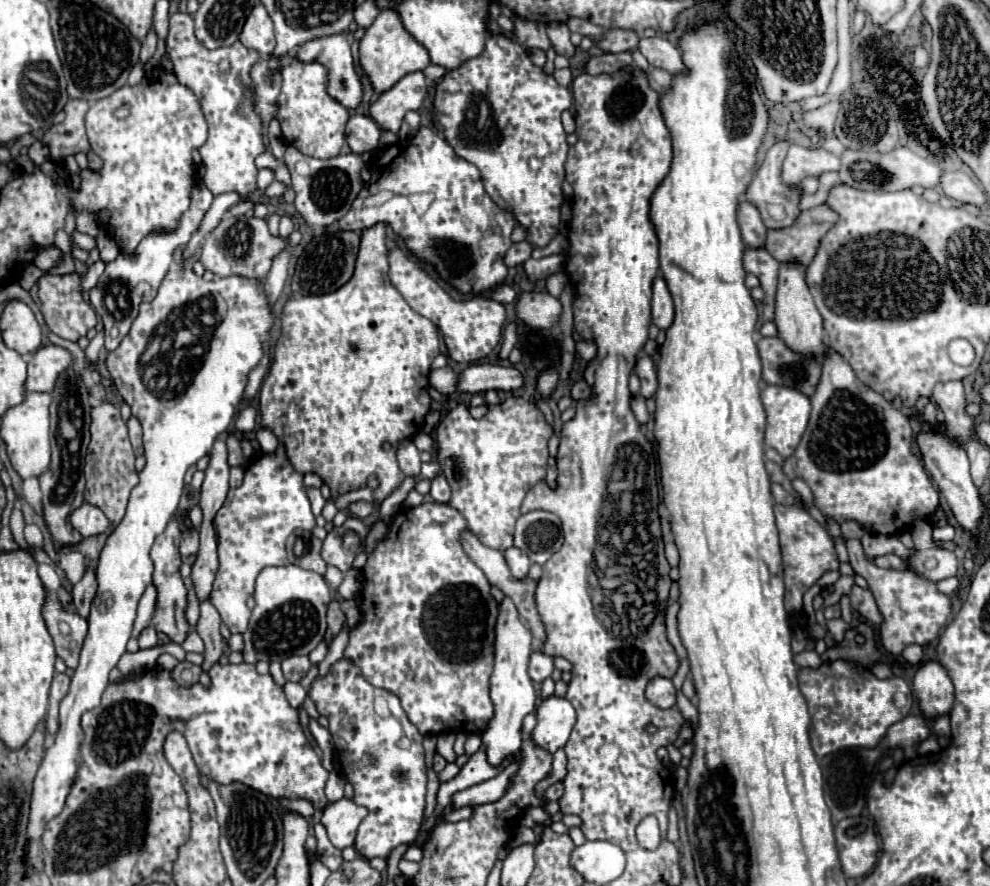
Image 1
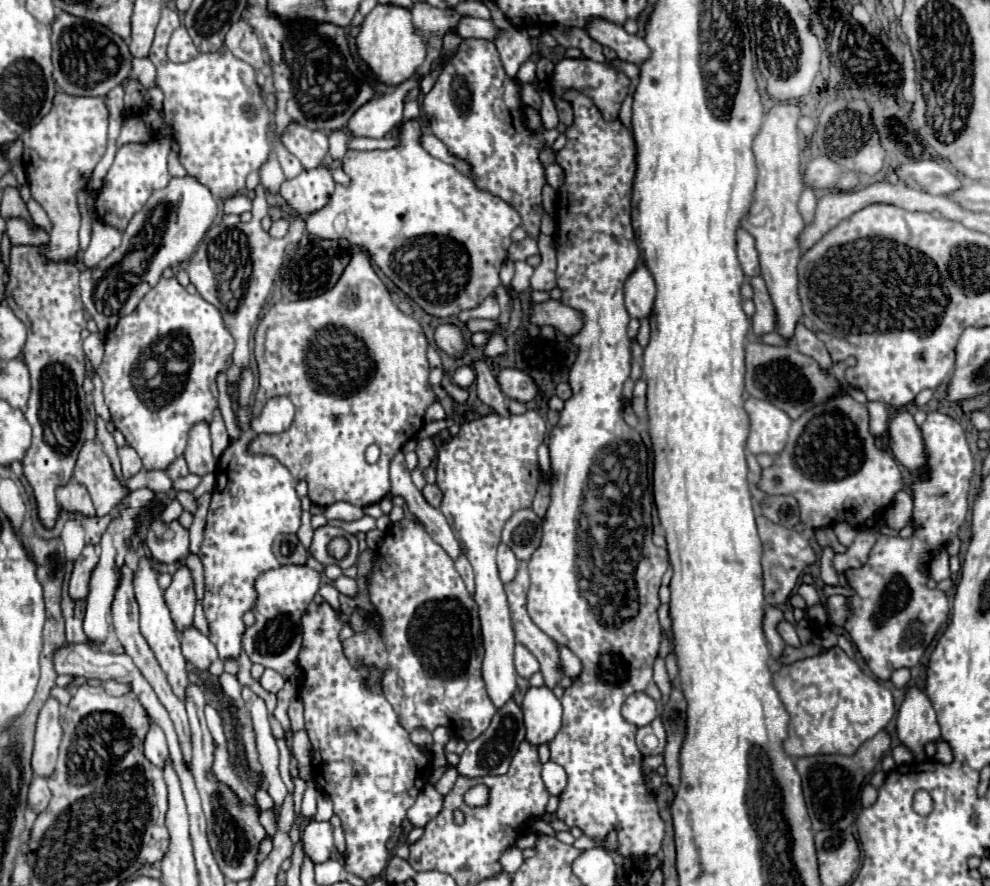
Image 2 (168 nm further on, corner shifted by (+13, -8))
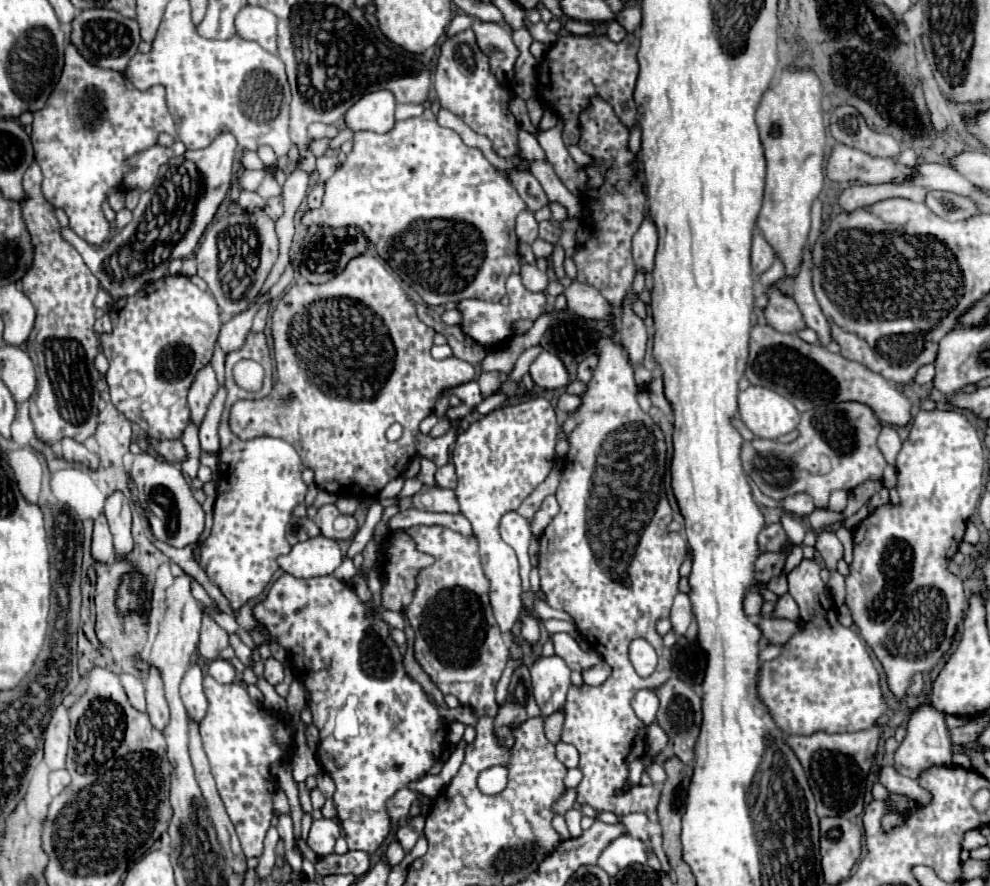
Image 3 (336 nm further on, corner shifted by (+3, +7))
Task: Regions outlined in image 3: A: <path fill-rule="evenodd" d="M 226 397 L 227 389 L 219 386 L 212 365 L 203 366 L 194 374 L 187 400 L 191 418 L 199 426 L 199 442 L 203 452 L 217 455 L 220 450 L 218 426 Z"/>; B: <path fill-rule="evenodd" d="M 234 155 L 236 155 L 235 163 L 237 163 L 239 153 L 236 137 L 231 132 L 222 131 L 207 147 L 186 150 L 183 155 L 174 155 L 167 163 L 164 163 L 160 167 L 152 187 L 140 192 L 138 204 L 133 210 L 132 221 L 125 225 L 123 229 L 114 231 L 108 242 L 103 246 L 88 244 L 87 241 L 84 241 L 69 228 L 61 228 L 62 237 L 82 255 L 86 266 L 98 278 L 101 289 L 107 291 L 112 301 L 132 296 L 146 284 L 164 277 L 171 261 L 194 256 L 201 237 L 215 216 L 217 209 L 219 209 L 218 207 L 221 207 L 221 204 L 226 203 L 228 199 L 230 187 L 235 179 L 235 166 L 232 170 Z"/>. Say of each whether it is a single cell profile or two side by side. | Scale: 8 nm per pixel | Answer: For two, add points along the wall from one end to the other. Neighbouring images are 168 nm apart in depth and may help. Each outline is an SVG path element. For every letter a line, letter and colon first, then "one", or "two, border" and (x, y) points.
A: two, border (218, 385), (209, 400), (199, 426)
B: one

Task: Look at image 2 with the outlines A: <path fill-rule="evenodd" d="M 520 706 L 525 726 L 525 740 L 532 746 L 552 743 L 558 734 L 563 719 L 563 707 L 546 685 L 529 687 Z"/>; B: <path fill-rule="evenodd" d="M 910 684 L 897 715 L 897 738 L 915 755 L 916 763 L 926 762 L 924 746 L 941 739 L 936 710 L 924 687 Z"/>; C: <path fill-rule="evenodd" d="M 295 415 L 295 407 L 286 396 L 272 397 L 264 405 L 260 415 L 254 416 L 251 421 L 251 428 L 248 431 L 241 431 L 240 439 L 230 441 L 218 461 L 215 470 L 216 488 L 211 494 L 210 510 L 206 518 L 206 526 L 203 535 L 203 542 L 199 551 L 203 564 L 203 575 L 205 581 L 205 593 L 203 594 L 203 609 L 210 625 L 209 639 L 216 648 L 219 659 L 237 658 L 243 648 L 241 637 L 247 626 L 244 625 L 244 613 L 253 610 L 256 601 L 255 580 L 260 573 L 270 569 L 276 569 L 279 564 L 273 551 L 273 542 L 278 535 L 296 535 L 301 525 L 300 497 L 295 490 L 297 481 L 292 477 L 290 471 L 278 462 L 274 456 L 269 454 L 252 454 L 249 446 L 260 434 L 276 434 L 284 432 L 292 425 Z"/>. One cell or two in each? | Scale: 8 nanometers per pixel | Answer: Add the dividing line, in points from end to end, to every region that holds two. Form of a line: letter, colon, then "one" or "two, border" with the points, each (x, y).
A: one
B: one
C: one

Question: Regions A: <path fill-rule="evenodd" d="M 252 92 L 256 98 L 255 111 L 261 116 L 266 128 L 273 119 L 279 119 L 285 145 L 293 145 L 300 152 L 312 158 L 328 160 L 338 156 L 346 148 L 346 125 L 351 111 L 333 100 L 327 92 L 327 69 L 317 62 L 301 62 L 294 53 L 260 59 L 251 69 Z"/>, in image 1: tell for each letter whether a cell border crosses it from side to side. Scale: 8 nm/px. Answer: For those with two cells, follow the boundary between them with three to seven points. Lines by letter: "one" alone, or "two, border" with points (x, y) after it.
A: one

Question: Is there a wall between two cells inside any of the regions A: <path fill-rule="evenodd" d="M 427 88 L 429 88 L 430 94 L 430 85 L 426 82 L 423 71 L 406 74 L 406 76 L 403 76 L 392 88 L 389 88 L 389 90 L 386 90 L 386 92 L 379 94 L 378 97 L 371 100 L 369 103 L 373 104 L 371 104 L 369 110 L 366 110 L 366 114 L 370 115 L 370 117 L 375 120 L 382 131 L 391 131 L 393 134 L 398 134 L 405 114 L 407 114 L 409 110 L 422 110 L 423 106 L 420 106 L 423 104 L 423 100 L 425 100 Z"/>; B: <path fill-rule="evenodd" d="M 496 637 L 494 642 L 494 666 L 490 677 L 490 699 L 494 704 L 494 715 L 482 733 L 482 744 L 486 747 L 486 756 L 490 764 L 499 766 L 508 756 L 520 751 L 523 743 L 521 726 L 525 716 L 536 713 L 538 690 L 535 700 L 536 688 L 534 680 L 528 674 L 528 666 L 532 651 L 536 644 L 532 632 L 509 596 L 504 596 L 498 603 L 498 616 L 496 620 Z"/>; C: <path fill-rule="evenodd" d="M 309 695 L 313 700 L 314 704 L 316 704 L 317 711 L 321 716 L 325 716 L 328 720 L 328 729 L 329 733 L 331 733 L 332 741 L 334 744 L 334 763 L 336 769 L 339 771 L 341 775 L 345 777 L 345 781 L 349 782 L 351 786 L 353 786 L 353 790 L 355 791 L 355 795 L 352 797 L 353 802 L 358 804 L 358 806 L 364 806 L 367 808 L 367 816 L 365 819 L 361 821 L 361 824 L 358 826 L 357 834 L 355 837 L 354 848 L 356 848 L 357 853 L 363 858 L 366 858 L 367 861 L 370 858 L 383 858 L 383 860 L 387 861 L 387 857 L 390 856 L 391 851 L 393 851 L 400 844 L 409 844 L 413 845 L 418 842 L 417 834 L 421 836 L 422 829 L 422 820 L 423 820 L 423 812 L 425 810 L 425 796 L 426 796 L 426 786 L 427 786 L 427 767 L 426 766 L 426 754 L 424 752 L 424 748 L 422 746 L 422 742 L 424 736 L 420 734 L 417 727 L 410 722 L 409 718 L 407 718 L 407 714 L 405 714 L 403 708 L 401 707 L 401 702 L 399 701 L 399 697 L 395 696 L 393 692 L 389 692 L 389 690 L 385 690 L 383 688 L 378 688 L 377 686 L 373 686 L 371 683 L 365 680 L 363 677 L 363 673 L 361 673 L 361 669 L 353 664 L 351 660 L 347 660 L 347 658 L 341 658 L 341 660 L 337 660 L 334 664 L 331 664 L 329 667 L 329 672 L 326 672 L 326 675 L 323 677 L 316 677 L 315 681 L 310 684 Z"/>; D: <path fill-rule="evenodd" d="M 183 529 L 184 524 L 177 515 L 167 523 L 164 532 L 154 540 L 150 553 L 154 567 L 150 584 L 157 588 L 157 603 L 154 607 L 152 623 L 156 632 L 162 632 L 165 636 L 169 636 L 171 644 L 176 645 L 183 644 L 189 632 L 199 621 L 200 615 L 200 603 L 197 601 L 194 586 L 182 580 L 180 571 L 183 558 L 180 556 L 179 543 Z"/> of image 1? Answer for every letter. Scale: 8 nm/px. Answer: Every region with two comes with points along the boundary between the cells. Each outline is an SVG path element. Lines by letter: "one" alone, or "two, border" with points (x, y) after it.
A: one
B: one
C: one
D: two, border (187, 584), (185, 618), (192, 628)

